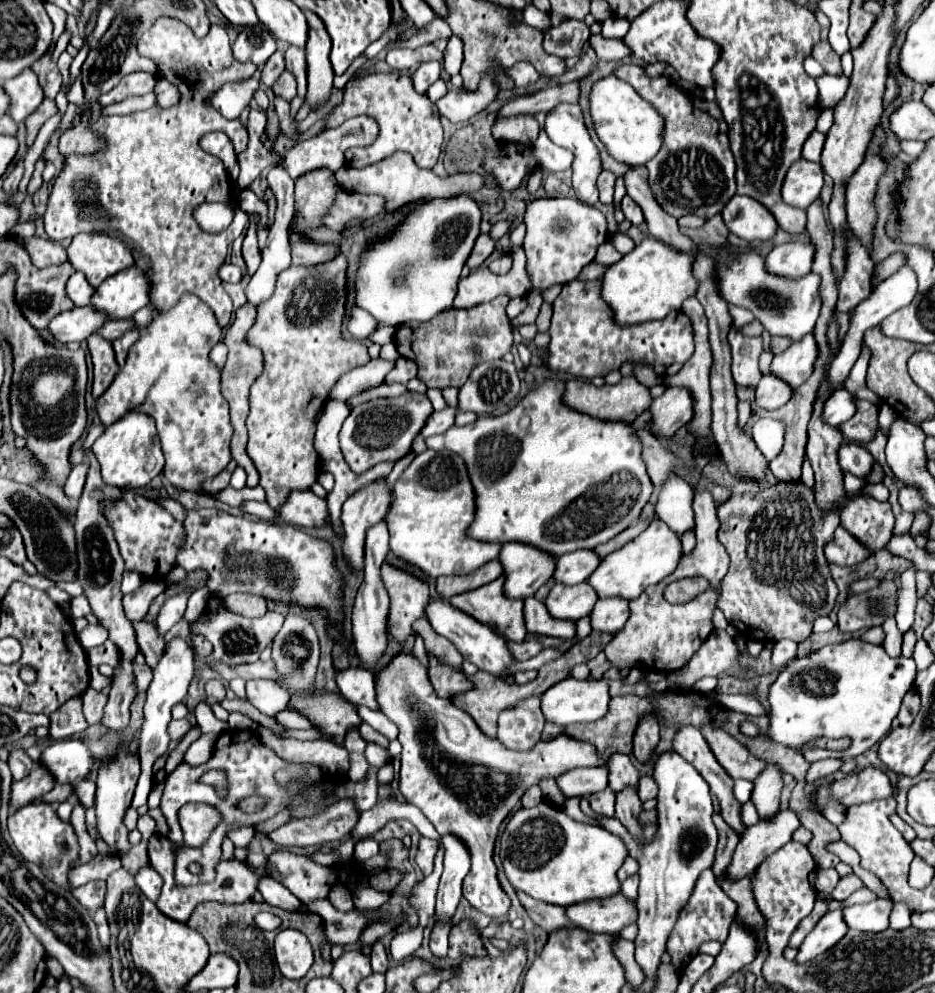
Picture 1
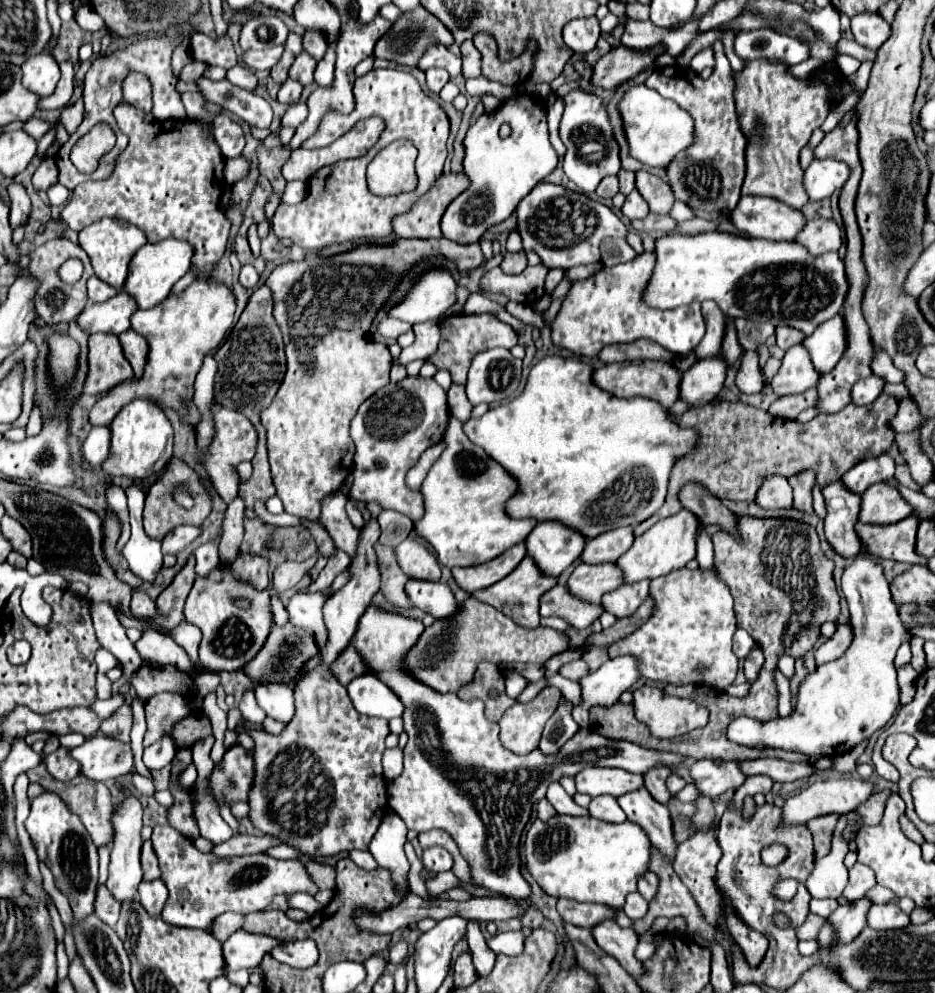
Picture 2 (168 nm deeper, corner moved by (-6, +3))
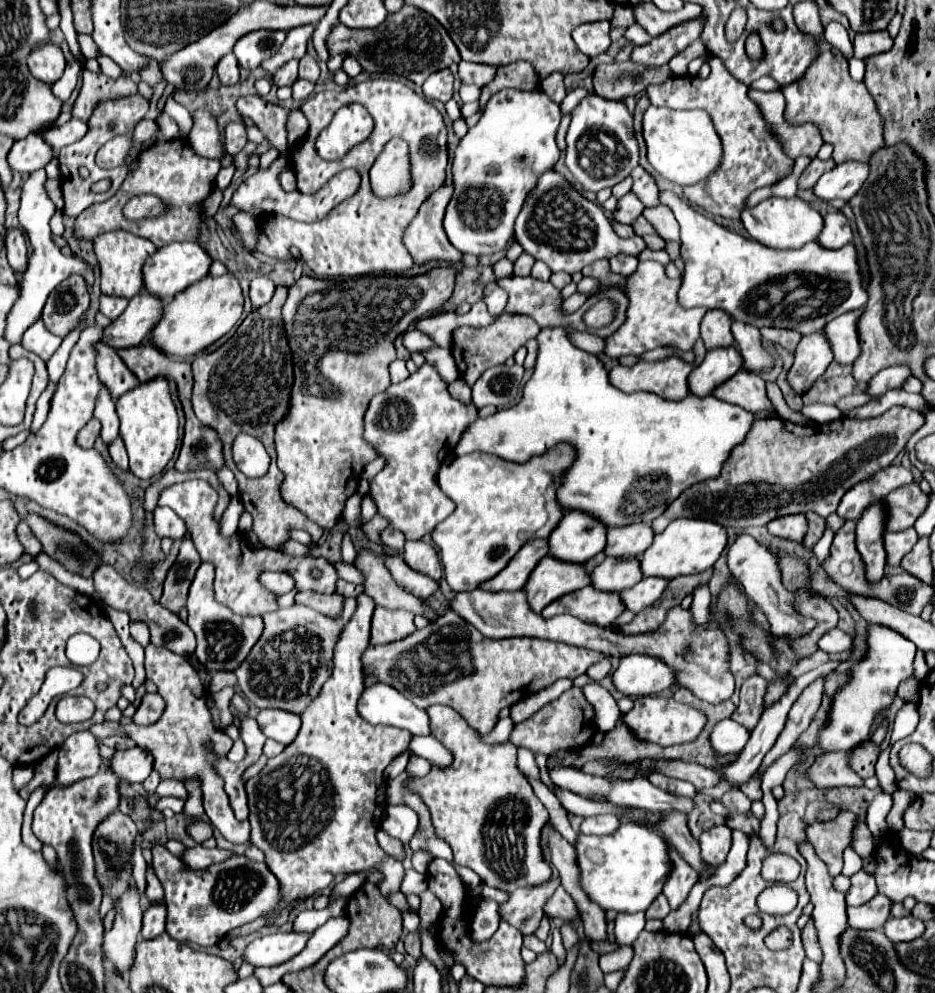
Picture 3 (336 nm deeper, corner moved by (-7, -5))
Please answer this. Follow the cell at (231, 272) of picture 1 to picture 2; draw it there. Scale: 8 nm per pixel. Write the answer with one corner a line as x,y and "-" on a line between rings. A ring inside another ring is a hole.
244,264
244,266
240,268
240,284
242,284
244,288
256,288
258,278
260,278
260,276
258,276
258,272
256,272
254,266

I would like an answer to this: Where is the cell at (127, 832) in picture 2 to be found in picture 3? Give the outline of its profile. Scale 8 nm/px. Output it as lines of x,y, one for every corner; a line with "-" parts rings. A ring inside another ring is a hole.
135,888
127,890
121,896
121,902
117,904
117,918
113,928
105,934
103,940
103,952
109,962
113,962
113,968
117,974
127,976
133,966
133,954
135,944
139,940
141,932
141,906
139,906
139,894

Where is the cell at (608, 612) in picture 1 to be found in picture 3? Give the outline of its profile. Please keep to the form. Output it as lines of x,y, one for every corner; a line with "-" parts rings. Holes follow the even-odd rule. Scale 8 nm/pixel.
643,578
633,588
623,590
621,598
623,598
627,610
633,610
637,614
643,608
651,606
653,602
657,602
657,598
663,594
667,582
669,580
665,580
665,578

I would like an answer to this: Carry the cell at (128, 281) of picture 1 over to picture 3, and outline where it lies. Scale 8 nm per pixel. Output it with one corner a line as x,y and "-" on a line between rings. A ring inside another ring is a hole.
197,242
167,244
167,246
159,248
153,256
149,256
145,262
145,270
143,270
145,290
151,292
153,296
159,296
159,298
173,298
177,292
183,292
187,286
191,286
193,282
207,276
211,262
213,260
207,254
207,250
203,246
199,246

